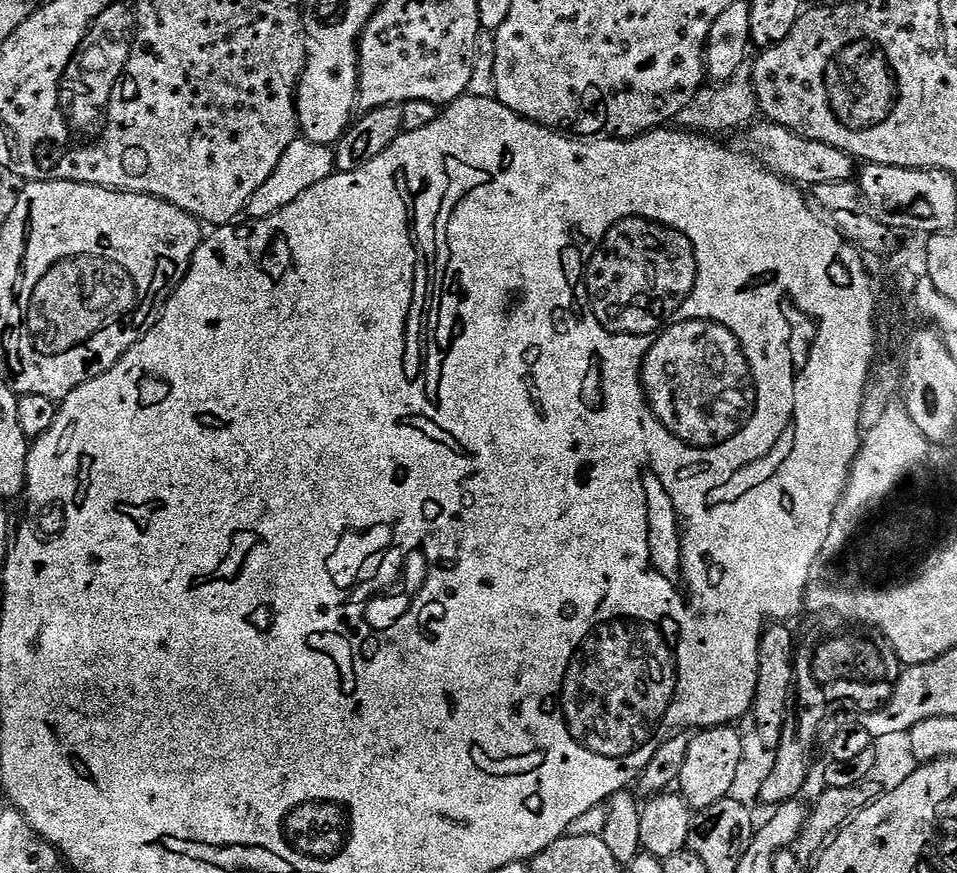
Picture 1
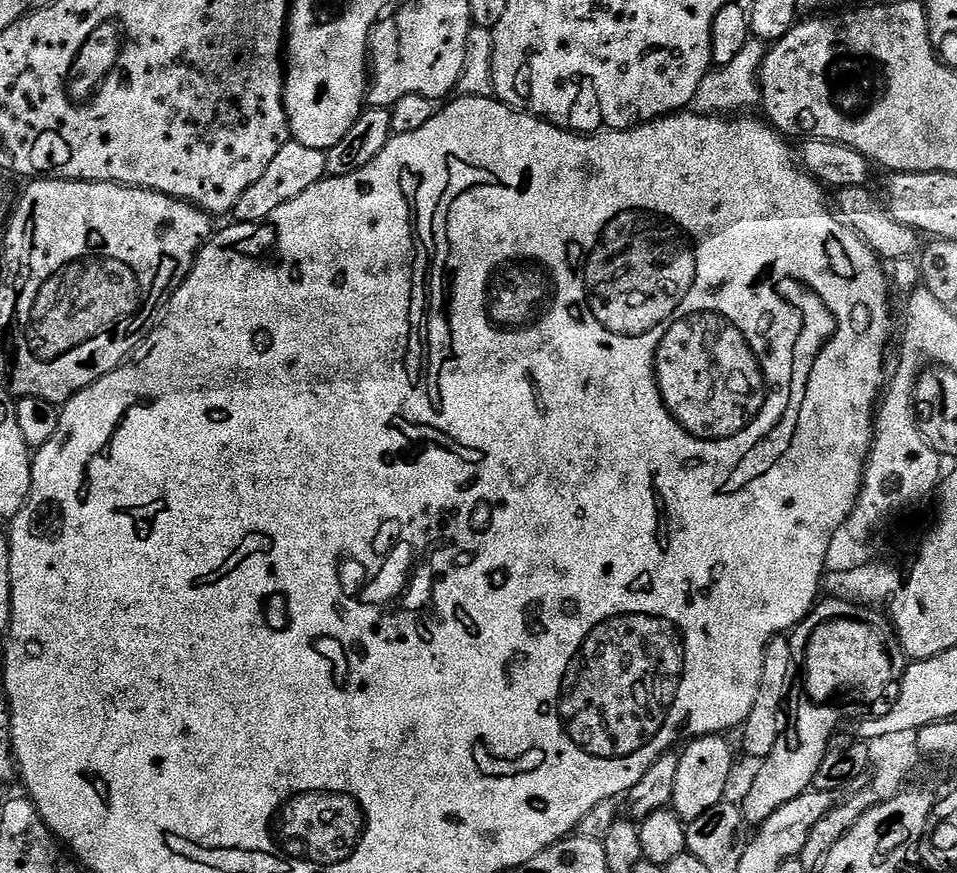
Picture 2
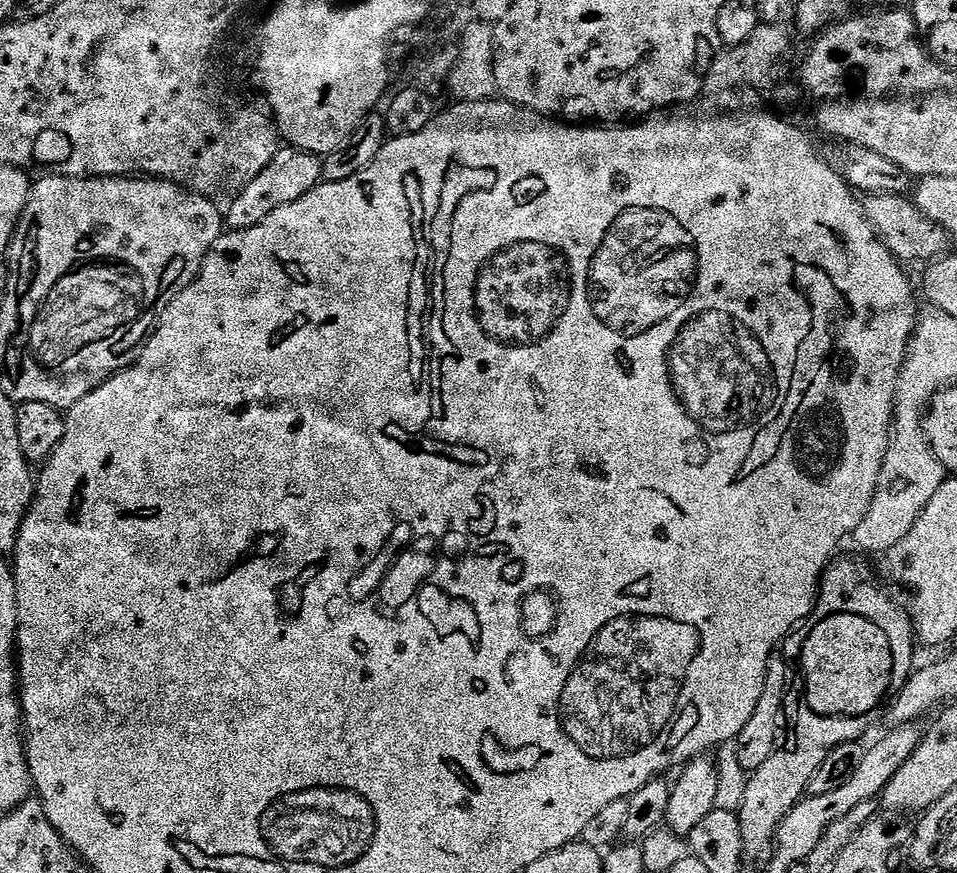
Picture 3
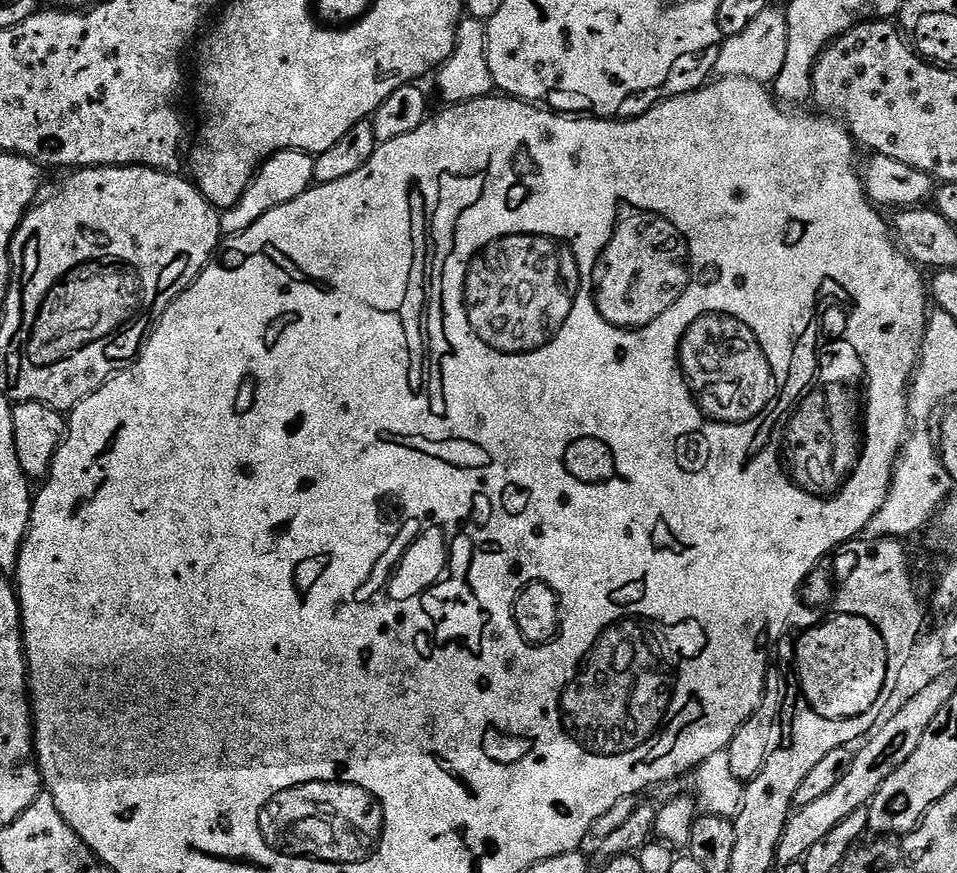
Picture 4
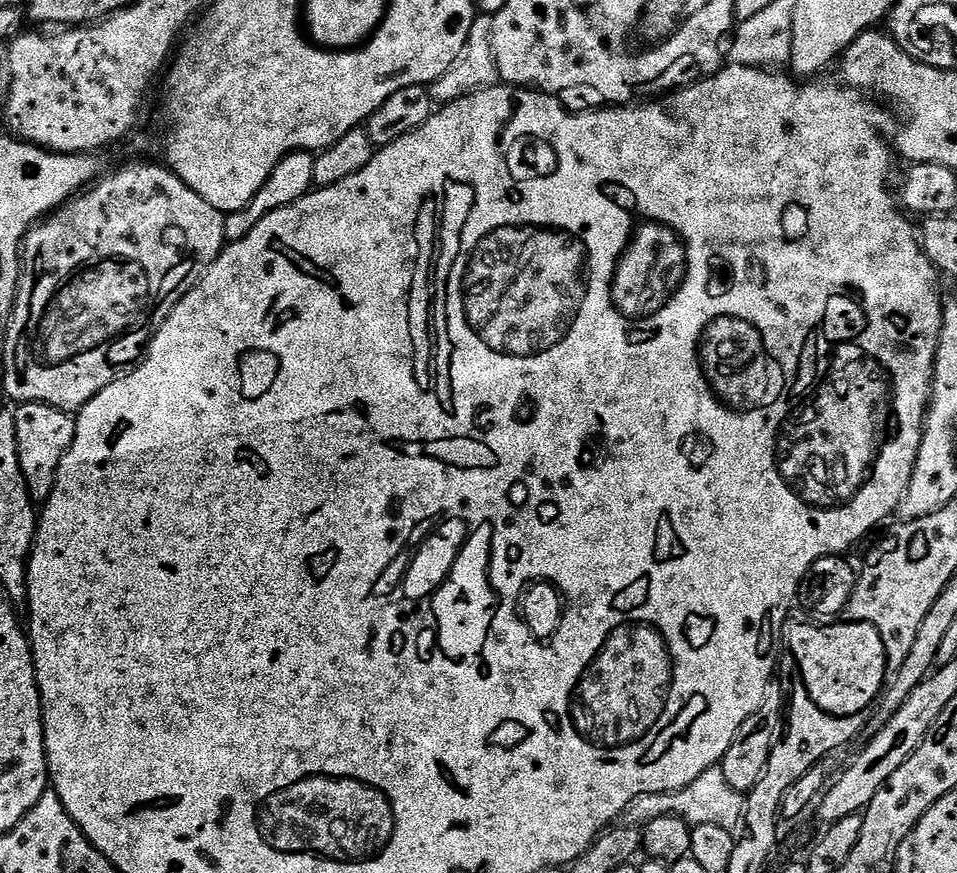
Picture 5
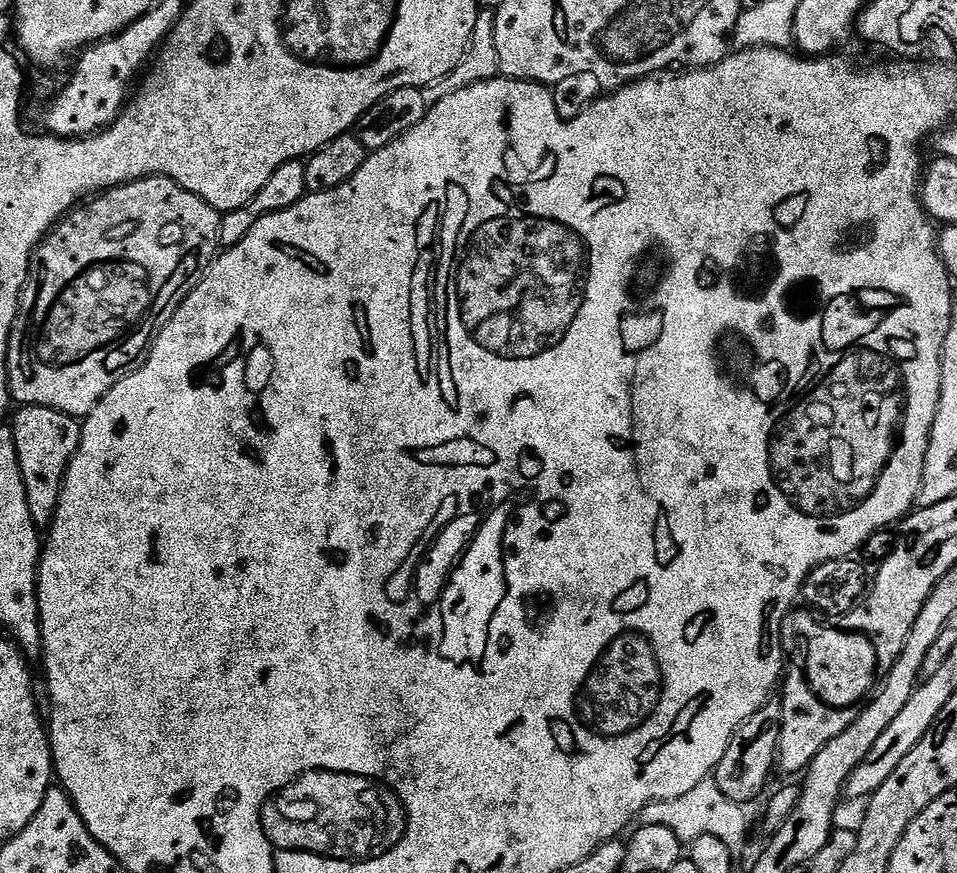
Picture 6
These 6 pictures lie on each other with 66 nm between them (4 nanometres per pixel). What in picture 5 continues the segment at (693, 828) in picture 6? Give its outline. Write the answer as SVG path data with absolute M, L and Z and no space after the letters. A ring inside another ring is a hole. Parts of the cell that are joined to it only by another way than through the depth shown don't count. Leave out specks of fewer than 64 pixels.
M721 767L711 768L694 780L688 787L676 792L659 792L658 794L640 794L630 802L624 811L623 821L629 828L643 828L656 818L677 816L691 827L698 825L718 825L728 831L735 831L744 817L743 793L734 791L726 782Z

